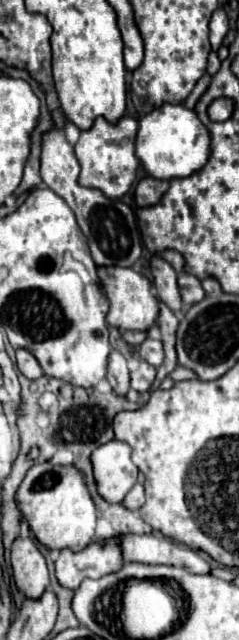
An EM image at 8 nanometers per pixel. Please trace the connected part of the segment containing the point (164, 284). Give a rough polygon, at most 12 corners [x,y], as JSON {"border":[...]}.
{"border":[[154,255],[154,289],[174,313],[182,311],[176,271]]}

